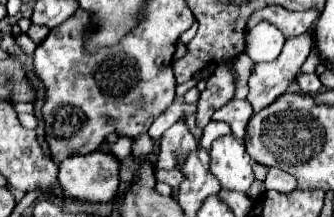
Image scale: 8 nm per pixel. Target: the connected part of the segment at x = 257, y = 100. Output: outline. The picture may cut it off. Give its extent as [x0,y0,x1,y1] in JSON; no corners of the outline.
[248,26,314,112]

